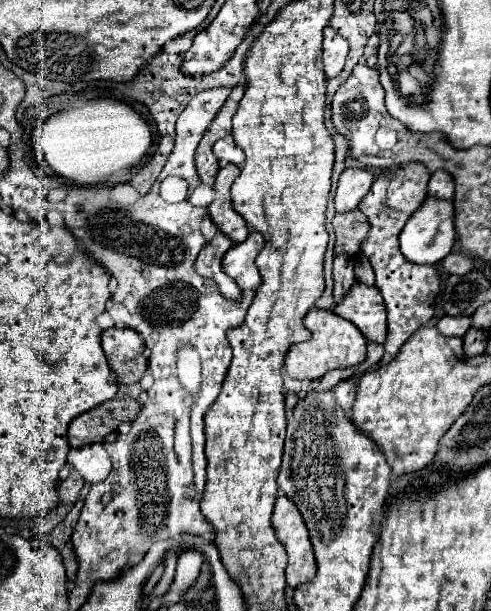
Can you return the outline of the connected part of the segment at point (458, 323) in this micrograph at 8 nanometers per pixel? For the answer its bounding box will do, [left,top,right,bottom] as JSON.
[438,317,472,337]

